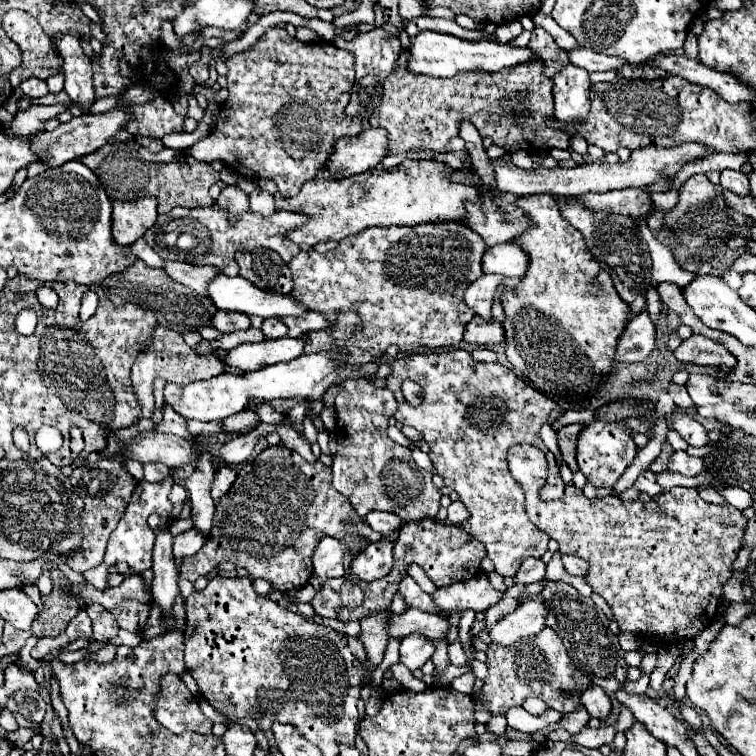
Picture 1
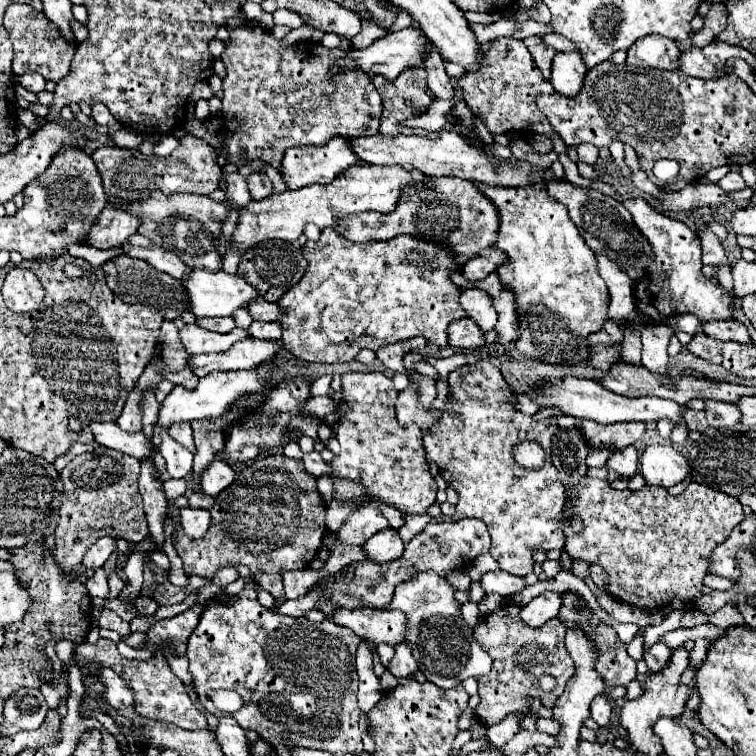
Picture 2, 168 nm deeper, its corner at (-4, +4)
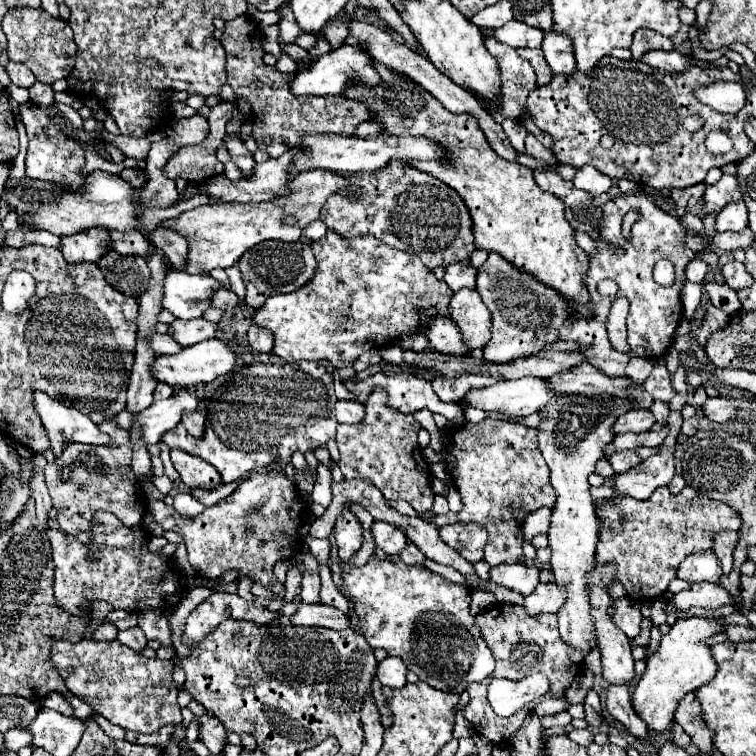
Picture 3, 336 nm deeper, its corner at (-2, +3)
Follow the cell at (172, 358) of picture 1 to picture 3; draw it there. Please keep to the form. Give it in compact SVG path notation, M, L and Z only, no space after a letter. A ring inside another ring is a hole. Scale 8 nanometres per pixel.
M116 418L104 420L100 430L110 434L114 442L108 446L88 446L74 442L64 448L54 464L48 464L44 470L46 486L54 500L54 508L58 510L58 524L68 536L90 532L94 512L112 512L128 528L142 524L146 514L146 496L142 494L140 482L136 482L136 476L130 470L130 434L116 424Z

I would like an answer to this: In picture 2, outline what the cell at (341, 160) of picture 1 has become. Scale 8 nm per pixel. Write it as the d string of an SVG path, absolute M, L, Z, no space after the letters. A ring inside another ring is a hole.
M334 137L326 145L320 145L320 147L290 147L284 153L280 175L286 183L286 189L302 189L302 187L308 187L308 185L314 185L314 183L326 185L338 173L342 173L344 169L348 169L354 163L358 163L358 157L352 153L348 139Z

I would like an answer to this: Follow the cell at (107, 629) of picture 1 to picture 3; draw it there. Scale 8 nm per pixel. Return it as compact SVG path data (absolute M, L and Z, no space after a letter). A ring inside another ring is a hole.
M136 626L136 628L128 628L128 630L120 630L118 632L118 640L126 646L130 646L132 650L142 650L146 648L146 636L144 632Z

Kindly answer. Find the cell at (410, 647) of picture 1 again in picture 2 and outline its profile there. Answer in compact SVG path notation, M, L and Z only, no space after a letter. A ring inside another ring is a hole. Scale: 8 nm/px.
M404 643L396 645L396 653L394 653L394 657L392 657L392 661L388 663L386 669L388 669L396 679L404 679L404 677L410 677L412 673L416 673L416 671L418 671L418 663L416 663L414 657L412 657L410 645L404 645Z

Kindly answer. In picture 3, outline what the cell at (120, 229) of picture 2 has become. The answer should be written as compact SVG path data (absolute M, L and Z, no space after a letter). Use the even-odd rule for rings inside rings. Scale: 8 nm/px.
M92 228L62 238L62 254L68 262L98 262L112 250L112 238L106 228Z

